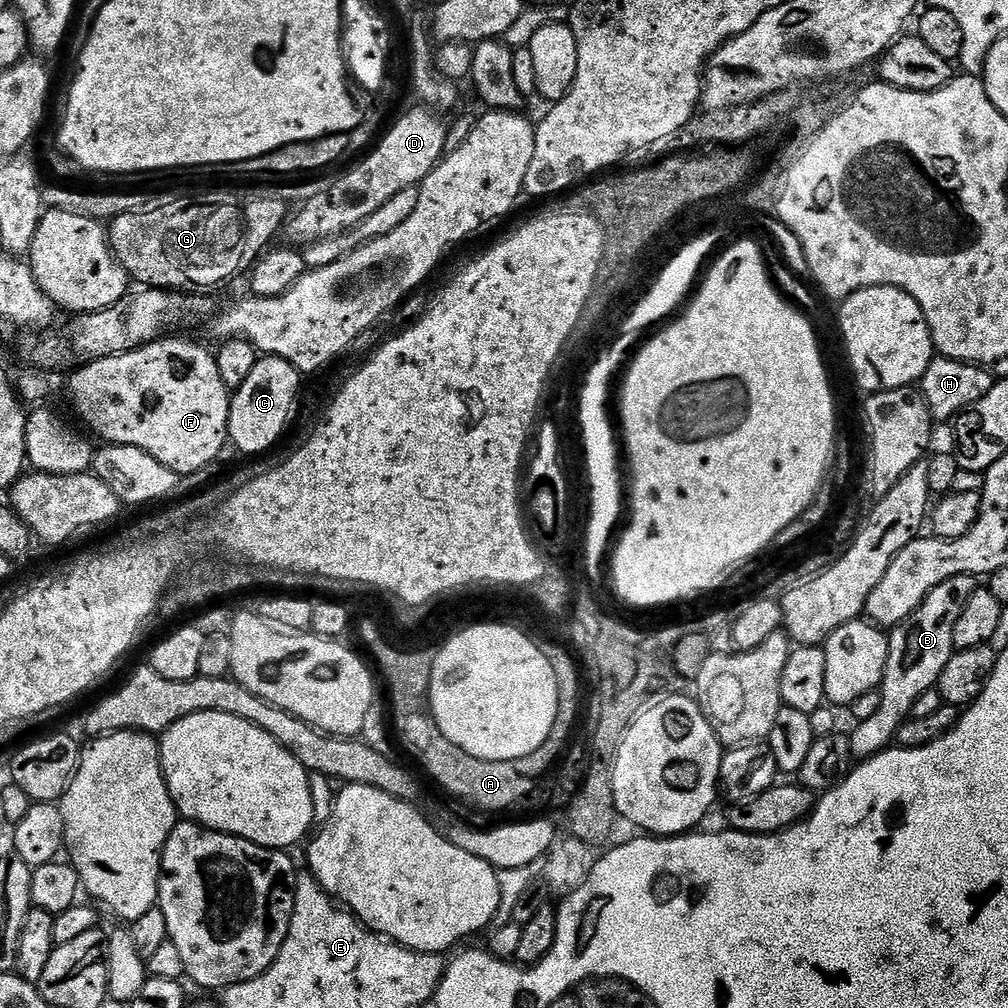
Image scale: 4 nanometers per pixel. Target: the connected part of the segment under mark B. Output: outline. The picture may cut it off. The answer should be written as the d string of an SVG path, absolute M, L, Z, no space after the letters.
M955 576L942 586L934 586L928 597L910 614L908 620L897 624L888 636L888 657L886 670L878 689L880 701L878 710L870 714L870 718L859 721L856 729L850 732L852 754L857 761L868 760L884 751L896 739L898 726L912 715L914 702L918 702L918 694L935 689L942 670L946 670L946 662L950 662L953 654L952 627L958 622L958 614L966 606L970 594L978 587L975 576Z

